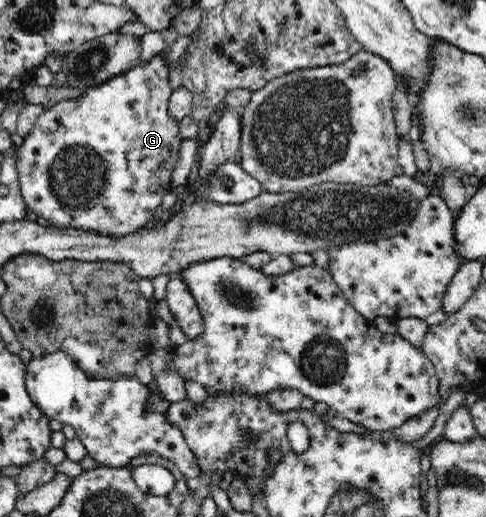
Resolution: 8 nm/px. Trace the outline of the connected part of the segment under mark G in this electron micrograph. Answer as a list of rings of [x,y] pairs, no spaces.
[[[163,50],[157,56],[153,56],[149,62],[140,62],[135,68],[131,68],[123,74],[117,74],[117,77],[109,78],[104,84],[83,90],[81,96],[77,96],[77,98],[64,100],[45,108],[43,114],[37,118],[31,132],[25,136],[22,147],[18,150],[17,173],[20,175],[20,190],[27,208],[35,212],[37,216],[49,220],[52,226],[62,229],[74,228],[95,231],[97,234],[109,235],[109,237],[120,237],[133,233],[145,226],[150,218],[153,218],[155,209],[170,191],[172,172],[177,166],[181,144],[184,140],[179,135],[179,120],[171,118],[168,111],[168,100],[174,90],[168,81],[171,69],[168,67],[165,55],[166,50]]]

